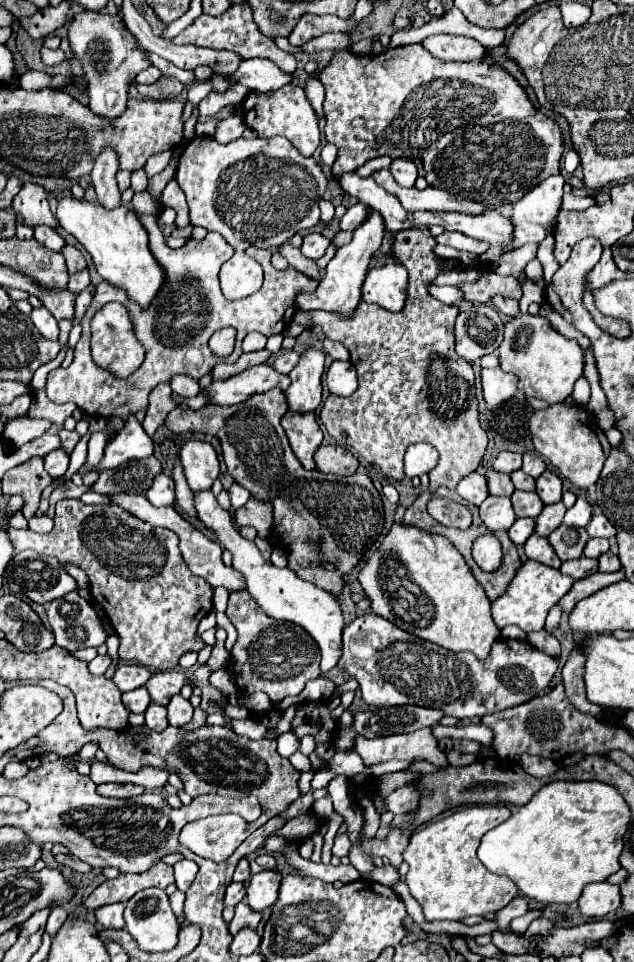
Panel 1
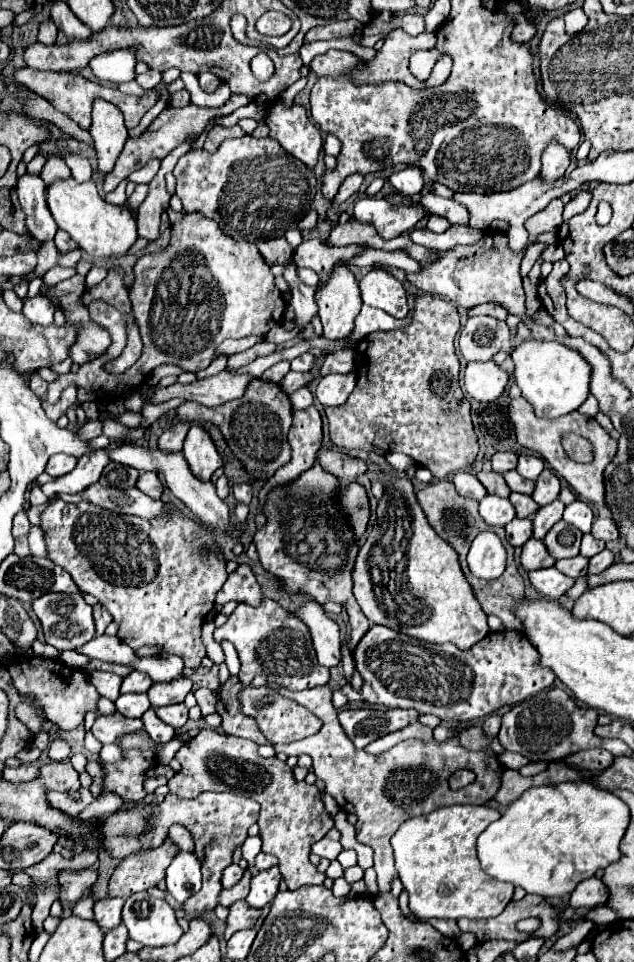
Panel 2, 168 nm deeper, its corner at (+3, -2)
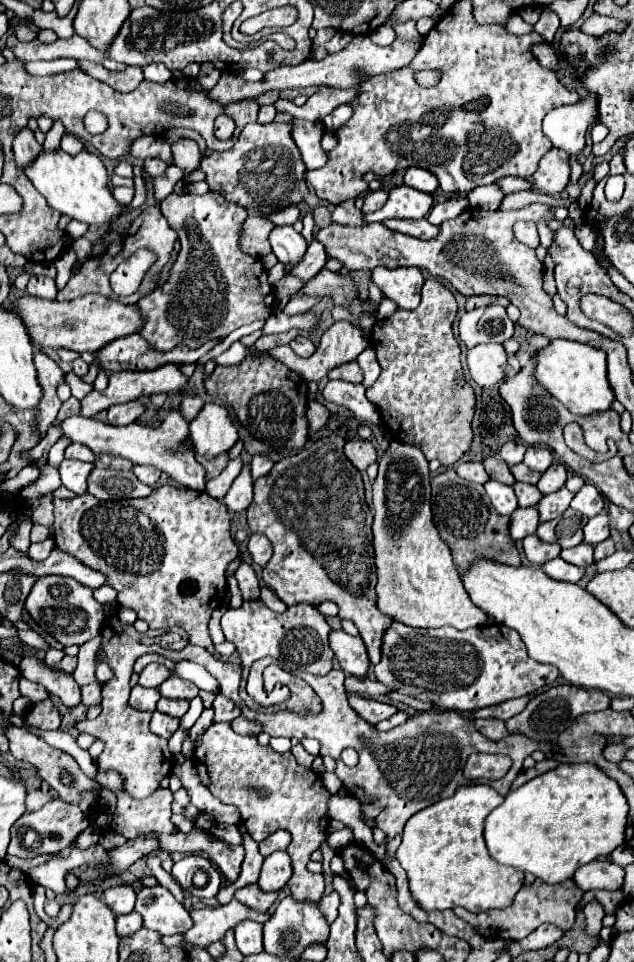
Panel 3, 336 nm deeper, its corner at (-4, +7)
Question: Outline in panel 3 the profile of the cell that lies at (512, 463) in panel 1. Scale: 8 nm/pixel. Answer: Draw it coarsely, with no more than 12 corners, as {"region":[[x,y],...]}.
{"region":[[509,441],[501,447],[507,465],[523,461],[525,445]]}

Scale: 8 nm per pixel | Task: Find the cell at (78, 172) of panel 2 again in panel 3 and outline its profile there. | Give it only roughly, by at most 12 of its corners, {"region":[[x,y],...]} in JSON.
{"region":[[75,135],[61,139],[61,149],[69,155],[85,151],[85,143]]}

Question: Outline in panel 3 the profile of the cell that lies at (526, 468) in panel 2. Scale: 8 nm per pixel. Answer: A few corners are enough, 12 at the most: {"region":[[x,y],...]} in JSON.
{"region":[[529,445],[523,463],[543,473],[553,461],[547,447]]}

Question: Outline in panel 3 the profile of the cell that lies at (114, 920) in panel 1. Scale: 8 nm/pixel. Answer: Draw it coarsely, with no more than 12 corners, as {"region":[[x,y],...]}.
{"region":[[129,885],[109,887],[105,905],[115,915],[133,911],[135,891]]}

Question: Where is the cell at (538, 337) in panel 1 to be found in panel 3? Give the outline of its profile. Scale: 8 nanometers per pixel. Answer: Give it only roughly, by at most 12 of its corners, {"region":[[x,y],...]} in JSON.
{"region":[[551,339],[541,389],[575,415],[611,407],[605,351]]}

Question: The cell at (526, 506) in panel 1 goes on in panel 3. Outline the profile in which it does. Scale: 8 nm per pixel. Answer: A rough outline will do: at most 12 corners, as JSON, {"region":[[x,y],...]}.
{"region":[[515,483],[519,507],[535,507],[543,493],[535,485]]}

